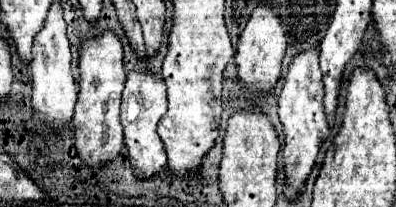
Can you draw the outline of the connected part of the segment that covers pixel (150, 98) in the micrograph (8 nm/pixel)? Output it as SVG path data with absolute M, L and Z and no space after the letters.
M131 71L127 75L125 91L123 91L123 103L121 103L121 123L125 129L125 145L129 149L131 169L137 179L151 179L155 177L167 163L163 141L157 135L157 123L167 111L167 93L165 93L165 81L157 75L143 73L143 71Z

